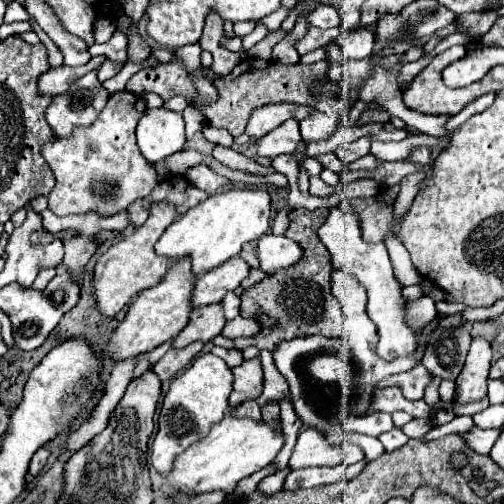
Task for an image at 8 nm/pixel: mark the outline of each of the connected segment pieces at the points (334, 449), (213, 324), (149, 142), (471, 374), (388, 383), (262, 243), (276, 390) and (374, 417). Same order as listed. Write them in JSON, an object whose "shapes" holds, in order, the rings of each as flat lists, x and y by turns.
{"shapes":[[[302,429,290,457,292,469,302,467,334,467,334,465,352,465,364,459,358,445,330,445,322,433,316,429]],[[220,303,198,307,192,311,188,325,182,329,182,333,172,341,174,349,182,349,194,341,210,341,212,337,220,335,224,327,224,311]],[[166,107,146,109,136,127,136,139,146,161,158,163,170,157,186,143,182,113,170,111]],[[482,337,472,339,466,365,456,379,456,397,454,397,456,403,466,405,486,397,486,379,490,373,490,359,492,359,490,343]],[[420,363,414,369,406,371,406,373,398,373,398,375,390,375,386,381,382,381,380,387,398,387,402,389,404,397,410,401,418,401,424,397,424,387,428,385,430,377,426,367]],[[262,235,258,239,256,257,260,261,260,269,272,273,276,269,284,269,294,265,302,257,300,245,290,241,284,235]],[[262,351,260,357,262,357,262,369,264,369,264,391,258,397,258,405,264,407,270,401,274,403,280,403,284,399,290,401,290,389,286,389,286,381,282,381,282,375,278,373,270,351]],[[372,413,366,417,356,417,356,419,345,419,342,421,342,427,349,431,356,431,356,433,364,433,364,435,374,435,378,437,380,433,388,431,390,427,394,427,392,423,392,415,390,413]]]}

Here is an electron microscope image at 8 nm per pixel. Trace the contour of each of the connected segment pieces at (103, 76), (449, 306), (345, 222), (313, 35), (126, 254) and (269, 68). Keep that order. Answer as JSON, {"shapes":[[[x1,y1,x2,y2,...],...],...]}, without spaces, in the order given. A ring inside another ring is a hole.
{"shapes":[[[104,61,102,67,98,69,98,81,102,83,102,81,114,77,114,75,120,71,120,67,122,67,122,65,116,65,116,63,112,63,112,61]],[[445,301,436,302,437,312,444,315,462,312,464,309,466,309,466,307,467,306,463,303,446,303]],[[338,209,338,217,328,215,324,225,316,233,318,233,322,245,330,251,332,265,334,267,346,267,360,281,360,285,364,285,364,289,368,293,368,315,374,321,374,325,378,327,378,335,380,335,376,353,386,361,392,361,396,357,412,353,416,349,416,335,404,323,406,301,400,297,402,285,394,279,394,271,392,271,392,263,390,263,386,247,380,243,372,245,372,243,366,243,362,239,360,223,358,223,358,217,354,211,342,213]],[[338,27,329,29,309,28,305,37,296,44,300,56,317,48,323,47,340,35]],[[154,203,142,227,138,227,132,235,124,235,122,239,118,239,104,255,98,257,94,265,94,297,102,317,114,319,140,291,150,289,162,281,162,277,170,269,170,263,166,257,158,257,154,253,154,245,174,219,176,219,174,205]],[[244,59,232,73,224,77,216,77,210,69,202,69,206,77,216,85,220,99,208,107,204,107,204,115,210,125,224,127,230,131,232,137,242,135,246,129,246,121,250,117,250,111,268,103,296,103,296,105,312,105,314,95,310,95,310,83,316,79,326,79,326,61,318,61,312,65,278,65,276,61,258,61]]]}

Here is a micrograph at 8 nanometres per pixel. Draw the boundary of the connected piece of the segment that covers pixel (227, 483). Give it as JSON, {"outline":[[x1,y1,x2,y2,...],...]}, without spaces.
{"outline":[[226,415,220,423,216,423,210,433,198,443,190,445,184,453,180,453,172,465,172,471,166,475,166,481,172,489,186,495,202,495,210,491,224,491,226,497,232,495,238,481,250,477,252,473,266,467,284,445,284,435,274,433,264,421,256,423,250,419,236,419]]}

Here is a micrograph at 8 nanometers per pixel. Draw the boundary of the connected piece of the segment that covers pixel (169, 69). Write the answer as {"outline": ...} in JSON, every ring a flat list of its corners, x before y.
{"outline":[[174,59,174,63,170,63,170,65,158,65,154,69,138,71,126,83,126,91,132,91,134,95,156,93,164,101,178,93,188,95,192,101,198,97,198,91,194,87,192,79,188,77,184,65,178,59]]}

